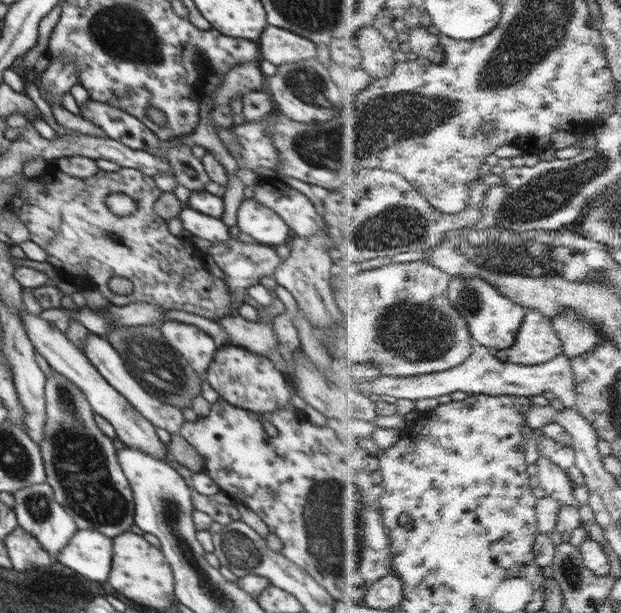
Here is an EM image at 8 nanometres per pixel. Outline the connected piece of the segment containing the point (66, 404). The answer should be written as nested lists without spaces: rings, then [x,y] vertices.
[[[57,371],[46,379],[44,389],[47,419],[44,423],[44,438],[39,443],[47,484],[54,491],[55,501],[72,517],[78,529],[92,529],[113,538],[120,533],[131,532],[134,524],[134,493],[123,474],[118,460],[118,451],[113,440],[107,437],[93,419],[94,411],[84,393]]]

